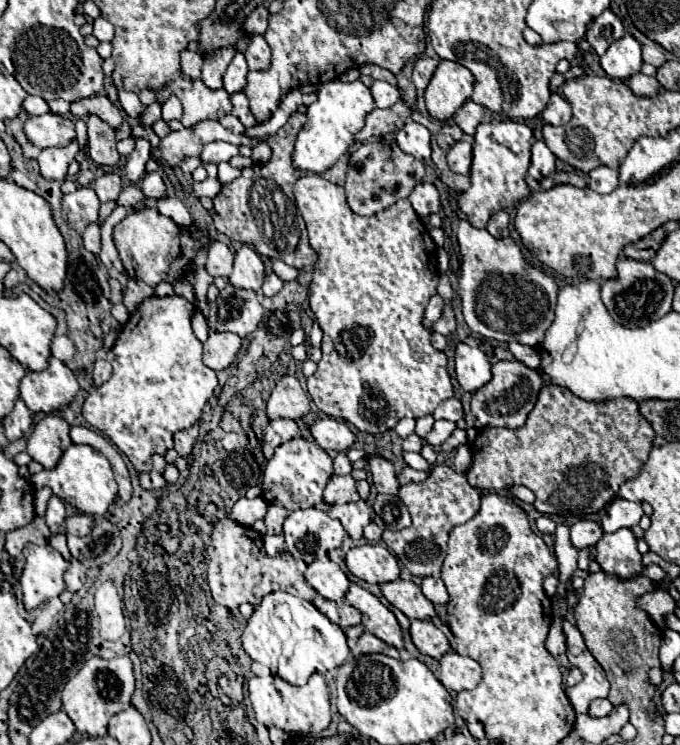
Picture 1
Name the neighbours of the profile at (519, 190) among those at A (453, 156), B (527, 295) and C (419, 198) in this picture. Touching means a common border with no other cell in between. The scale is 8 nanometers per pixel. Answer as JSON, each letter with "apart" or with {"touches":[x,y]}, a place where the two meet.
{"A":{"touches":[471,159]},"B":{"touches":[474,226]},"C":"apart"}

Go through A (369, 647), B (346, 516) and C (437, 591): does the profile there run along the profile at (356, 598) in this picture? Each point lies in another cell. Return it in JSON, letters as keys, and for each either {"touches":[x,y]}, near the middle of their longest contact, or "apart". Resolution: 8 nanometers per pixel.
{"A":{"touches":[382,640]},"B":"apart","C":"apart"}

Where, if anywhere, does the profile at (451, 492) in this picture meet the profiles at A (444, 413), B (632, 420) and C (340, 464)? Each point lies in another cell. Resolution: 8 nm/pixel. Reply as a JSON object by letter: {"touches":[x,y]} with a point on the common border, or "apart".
{"A":"apart","B":{"touches":[472,485]},"C":"apart"}

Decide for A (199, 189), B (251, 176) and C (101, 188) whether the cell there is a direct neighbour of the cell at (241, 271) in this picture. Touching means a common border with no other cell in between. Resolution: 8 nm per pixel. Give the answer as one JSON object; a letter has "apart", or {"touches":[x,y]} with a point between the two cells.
{"A":"apart","B":{"touches":[253,248]},"C":"apart"}

